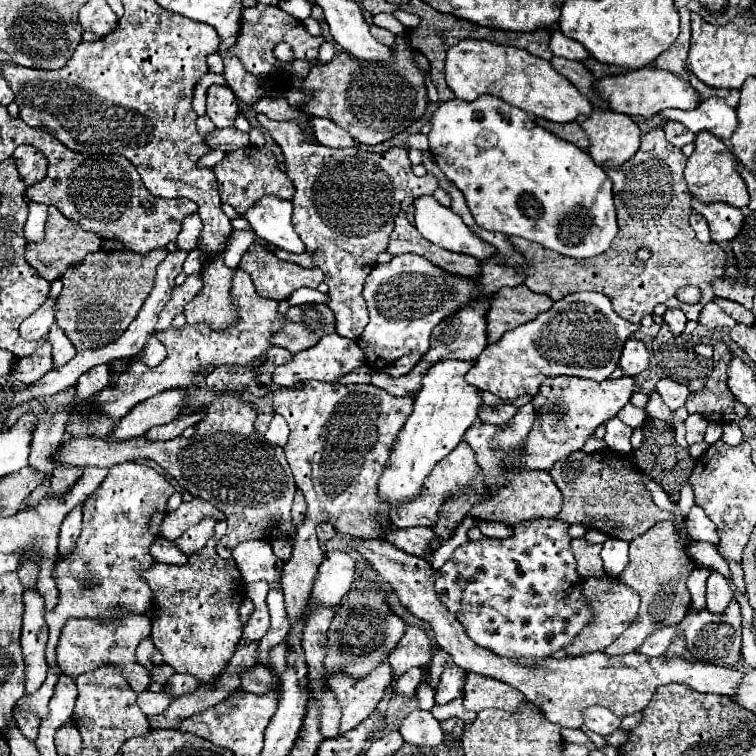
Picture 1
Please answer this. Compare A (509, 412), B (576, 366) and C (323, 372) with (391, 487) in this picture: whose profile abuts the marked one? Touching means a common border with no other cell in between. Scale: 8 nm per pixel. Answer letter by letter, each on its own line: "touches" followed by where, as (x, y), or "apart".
A: touches (478, 413)
B: touches (468, 382)
C: apart

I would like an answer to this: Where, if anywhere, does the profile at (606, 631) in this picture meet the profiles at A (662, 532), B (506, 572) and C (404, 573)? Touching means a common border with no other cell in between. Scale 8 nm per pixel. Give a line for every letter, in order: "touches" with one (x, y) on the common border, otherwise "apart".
A: touches (637, 612)
B: touches (588, 608)
C: touches (586, 652)

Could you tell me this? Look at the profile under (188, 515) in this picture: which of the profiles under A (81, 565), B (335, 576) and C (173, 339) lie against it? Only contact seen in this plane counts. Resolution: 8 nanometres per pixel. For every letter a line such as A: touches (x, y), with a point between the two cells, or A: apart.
A: touches (161, 524)
B: apart
C: apart

